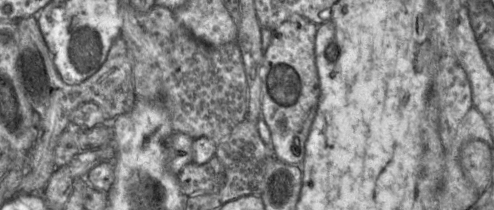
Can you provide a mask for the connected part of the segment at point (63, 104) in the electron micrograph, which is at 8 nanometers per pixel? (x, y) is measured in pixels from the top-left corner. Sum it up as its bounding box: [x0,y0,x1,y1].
[17,16,137,193]

